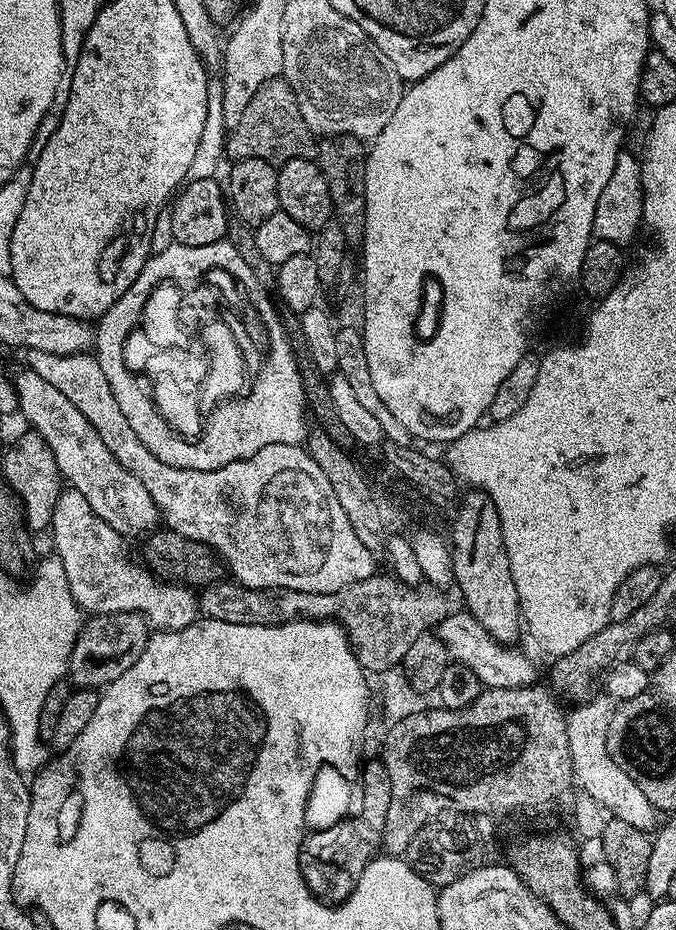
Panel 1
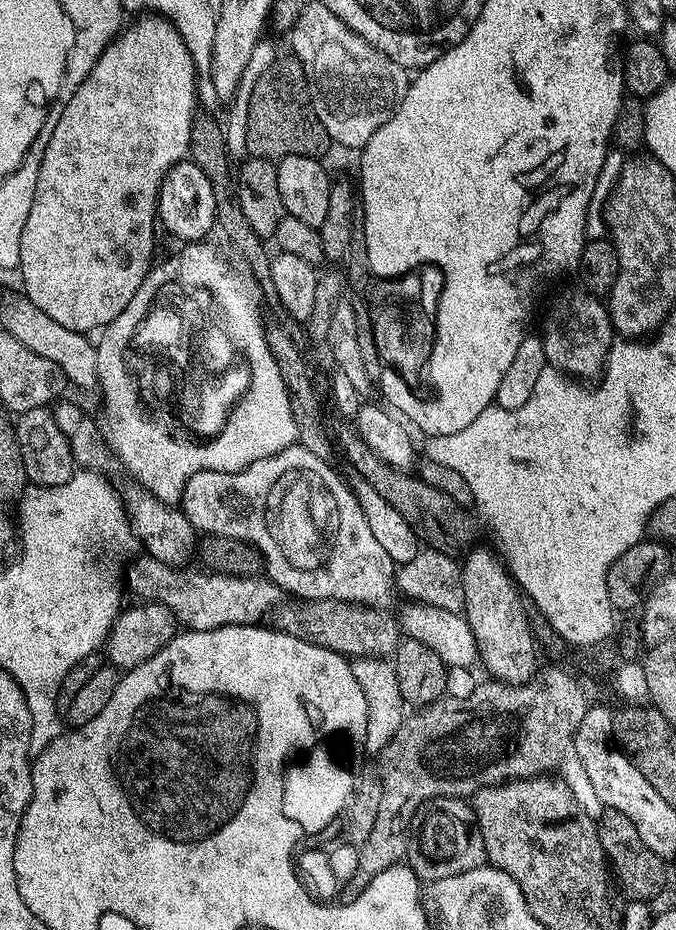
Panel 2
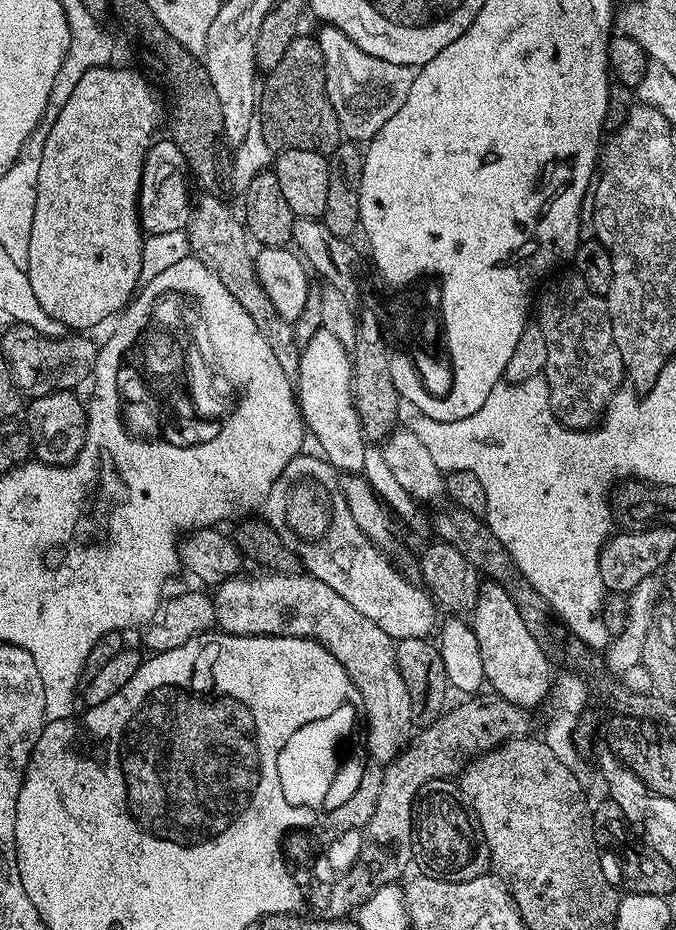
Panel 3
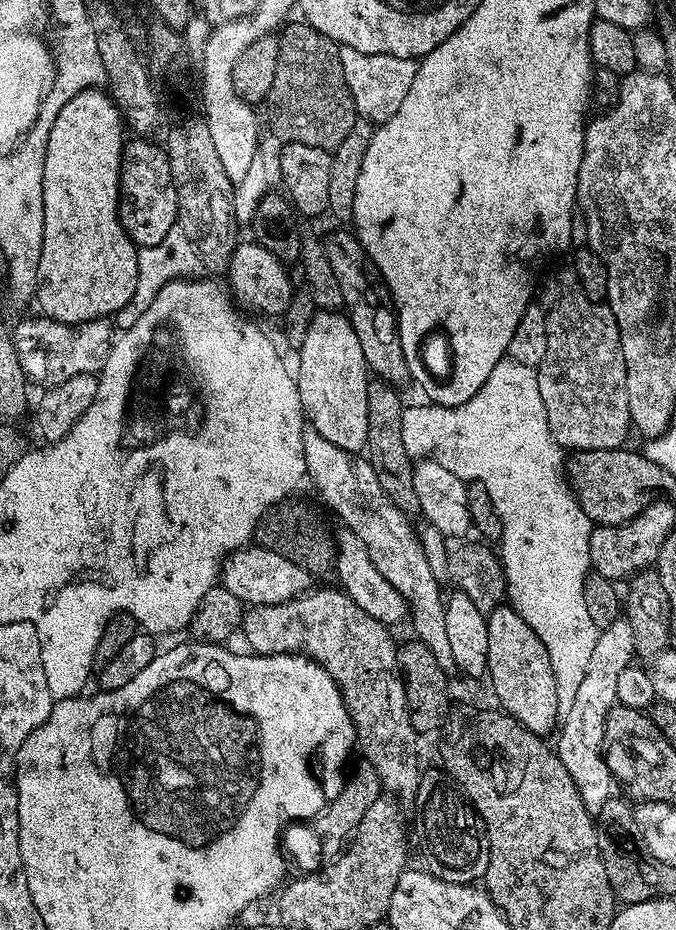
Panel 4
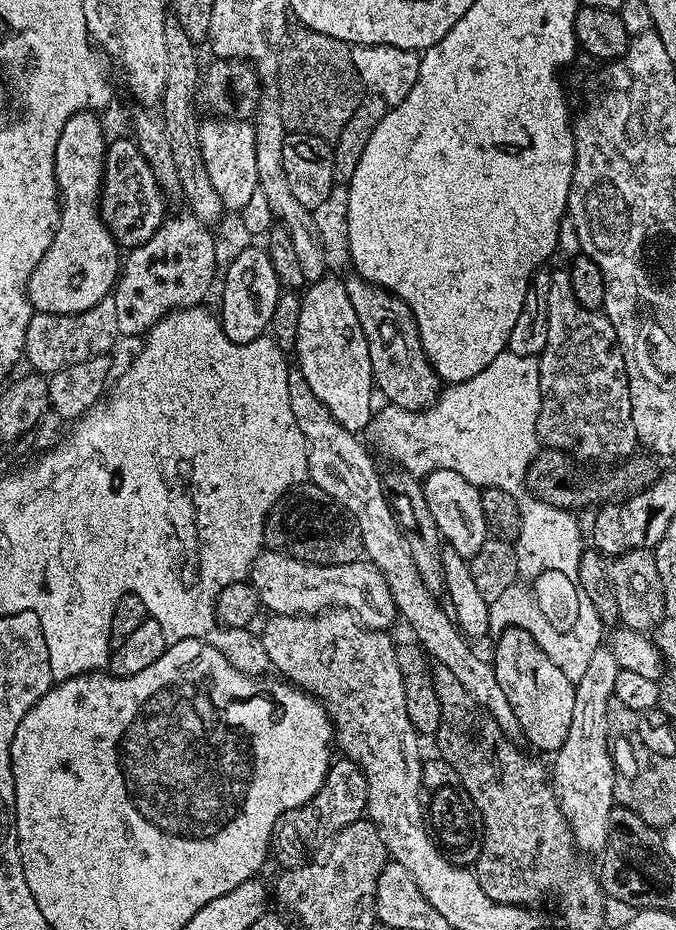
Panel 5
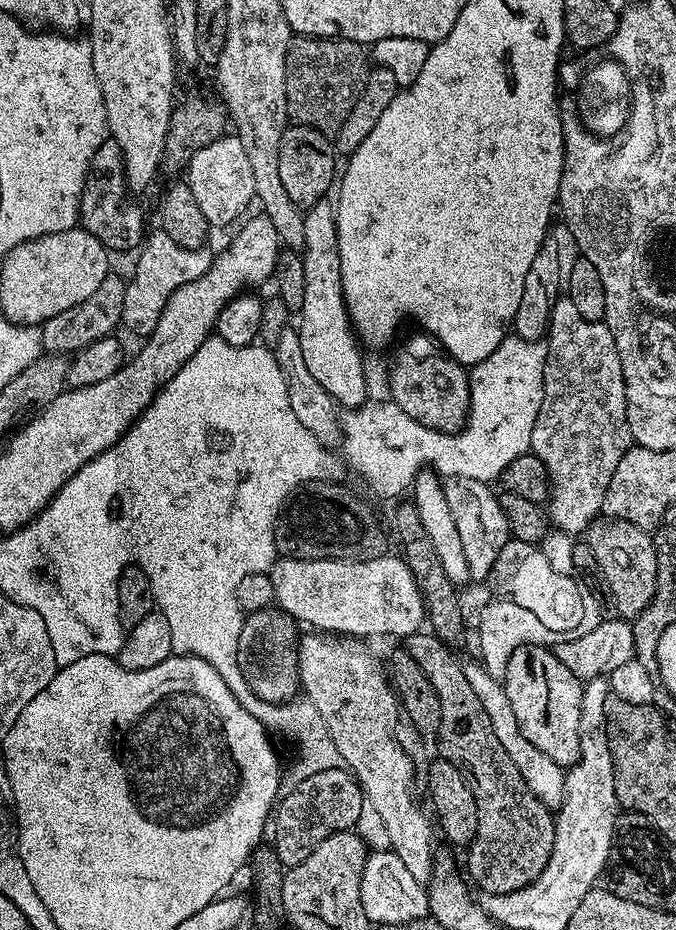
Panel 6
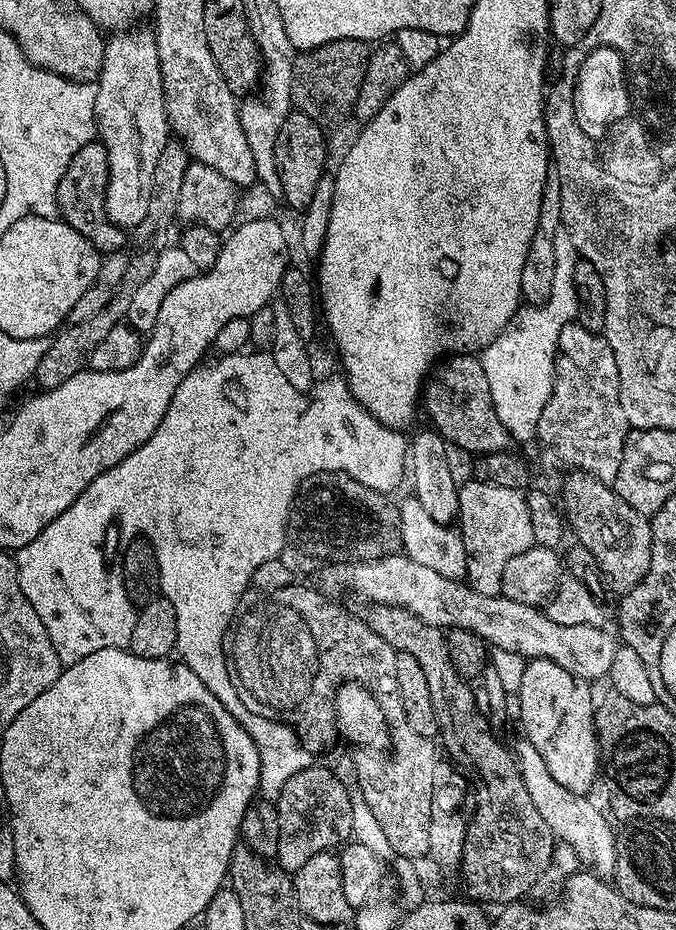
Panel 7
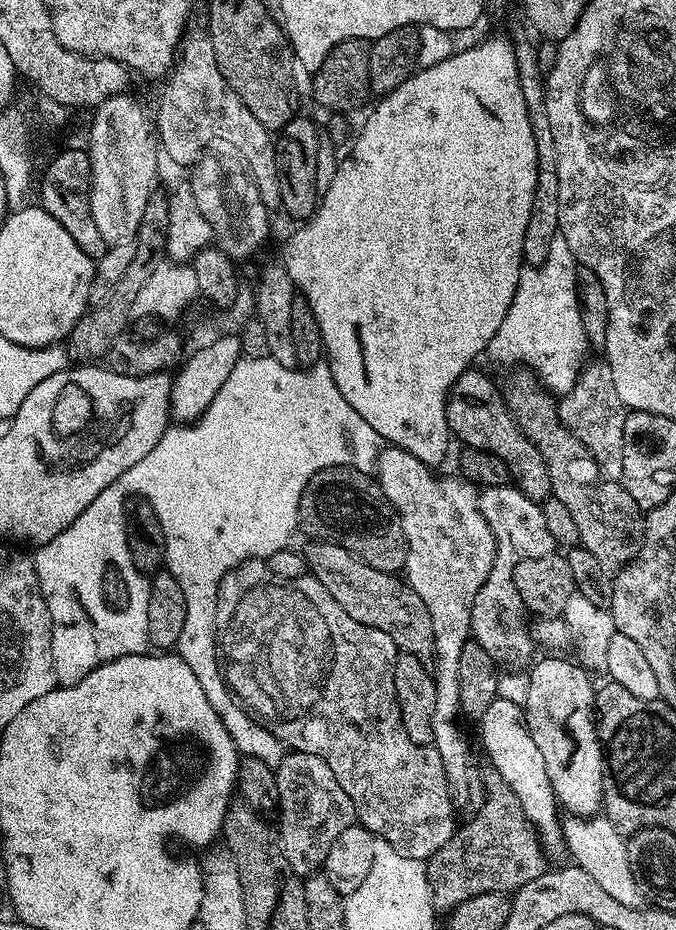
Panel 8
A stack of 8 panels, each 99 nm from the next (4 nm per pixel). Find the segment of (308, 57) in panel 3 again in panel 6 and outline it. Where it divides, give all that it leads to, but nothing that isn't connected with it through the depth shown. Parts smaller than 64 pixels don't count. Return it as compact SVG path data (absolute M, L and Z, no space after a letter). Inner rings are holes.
M293 35L286 54L286 106L295 123L335 134L368 80L370 60L361 44L340 37Z

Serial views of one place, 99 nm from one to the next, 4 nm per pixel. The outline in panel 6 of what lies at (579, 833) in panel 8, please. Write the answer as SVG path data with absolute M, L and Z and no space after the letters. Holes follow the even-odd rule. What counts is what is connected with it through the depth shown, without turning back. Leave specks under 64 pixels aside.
M480 662L465 663L464 673L466 682L470 682L474 694L478 694L478 702L482 702L482 710L486 710L486 715L490 717L490 726L498 742L502 742L506 754L510 754L518 774L522 774L522 782L530 786L530 794L534 794L534 798L541 800L550 810L559 809L564 800L565 769L558 762L554 762L554 758L542 754L542 750L538 750L538 746L534 746L534 742L530 742L530 738L522 734L522 726L518 726L518 718L514 718L514 709L510 706L510 698L506 698L504 685L493 673L484 669Z

